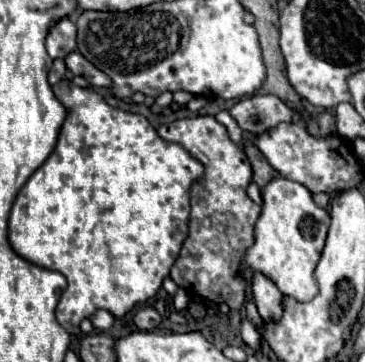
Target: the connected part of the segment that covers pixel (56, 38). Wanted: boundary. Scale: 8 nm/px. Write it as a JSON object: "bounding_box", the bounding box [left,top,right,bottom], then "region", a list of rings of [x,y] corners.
{"bounding_box":[47,17,77,59],"region":[[[69,17],[59,19],[49,29],[49,35],[47,35],[47,51],[49,51],[51,59],[63,59],[71,51],[75,51],[75,45],[77,45],[75,37],[77,37],[75,23]]]}

